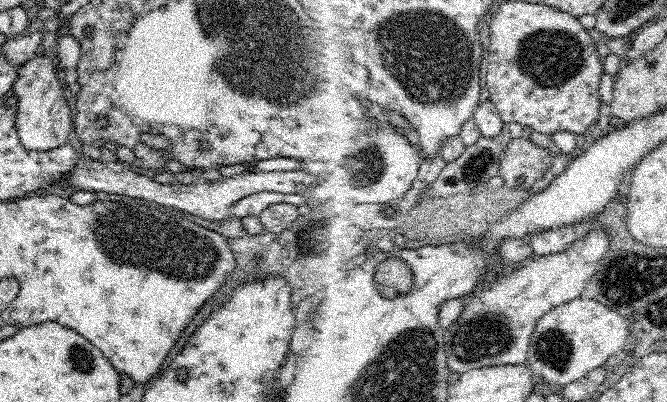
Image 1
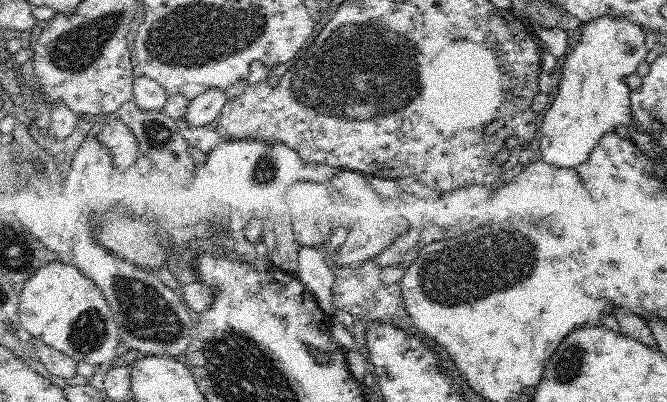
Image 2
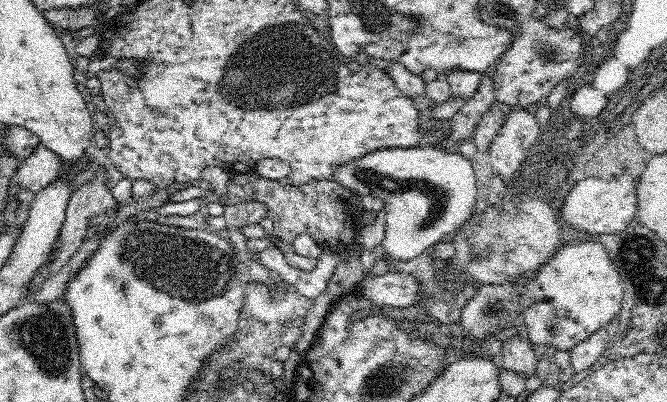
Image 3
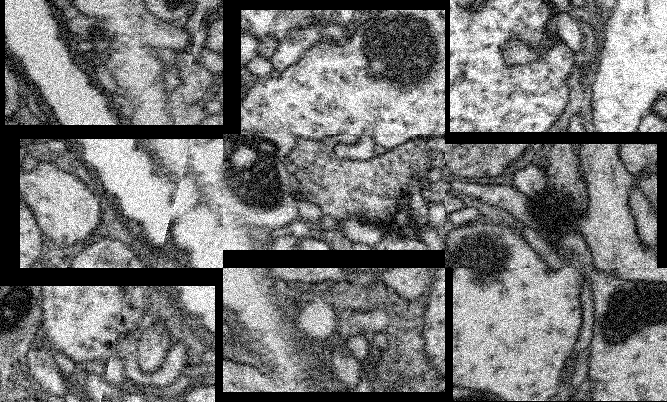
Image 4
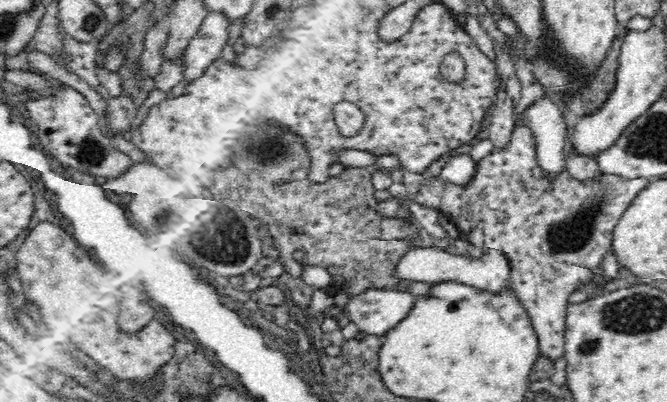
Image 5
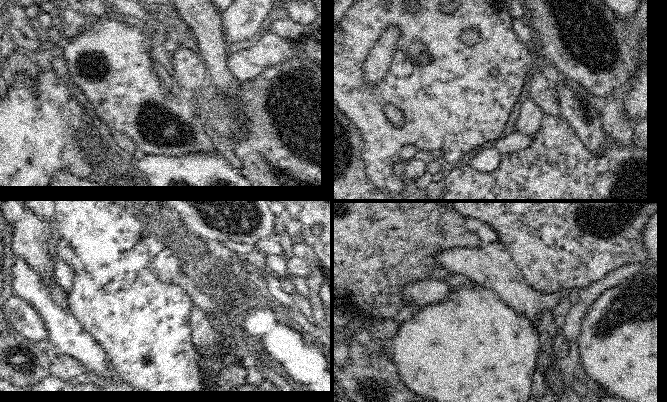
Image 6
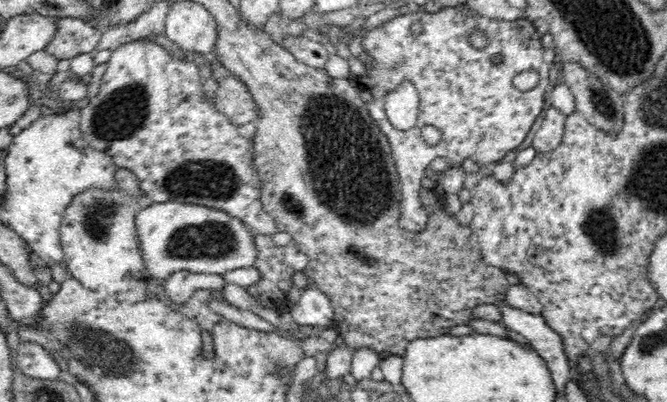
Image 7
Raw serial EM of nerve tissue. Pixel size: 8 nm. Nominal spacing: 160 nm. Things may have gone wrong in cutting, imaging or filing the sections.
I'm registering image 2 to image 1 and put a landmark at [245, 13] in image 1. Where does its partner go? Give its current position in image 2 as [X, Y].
[378, 44]

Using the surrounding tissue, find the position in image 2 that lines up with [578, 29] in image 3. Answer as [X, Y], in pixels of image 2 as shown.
[53, 29]

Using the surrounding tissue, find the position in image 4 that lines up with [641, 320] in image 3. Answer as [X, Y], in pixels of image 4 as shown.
[5, 356]

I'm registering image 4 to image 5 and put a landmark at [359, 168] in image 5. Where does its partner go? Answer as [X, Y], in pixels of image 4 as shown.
[422, 146]

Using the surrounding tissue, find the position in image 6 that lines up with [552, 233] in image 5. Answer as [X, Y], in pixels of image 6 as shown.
[593, 225]

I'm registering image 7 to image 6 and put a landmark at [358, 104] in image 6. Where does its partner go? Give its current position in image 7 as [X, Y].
[386, 125]

